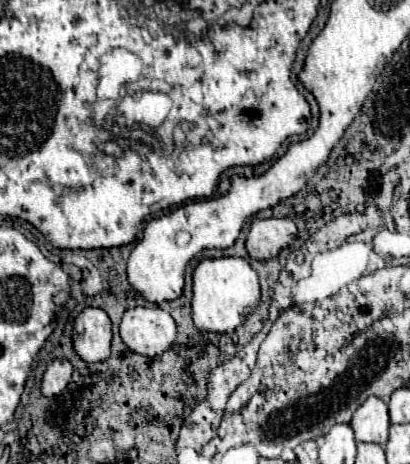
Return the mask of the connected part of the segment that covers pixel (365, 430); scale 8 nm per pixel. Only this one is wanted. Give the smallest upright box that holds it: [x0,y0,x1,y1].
[350,397,390,447]

